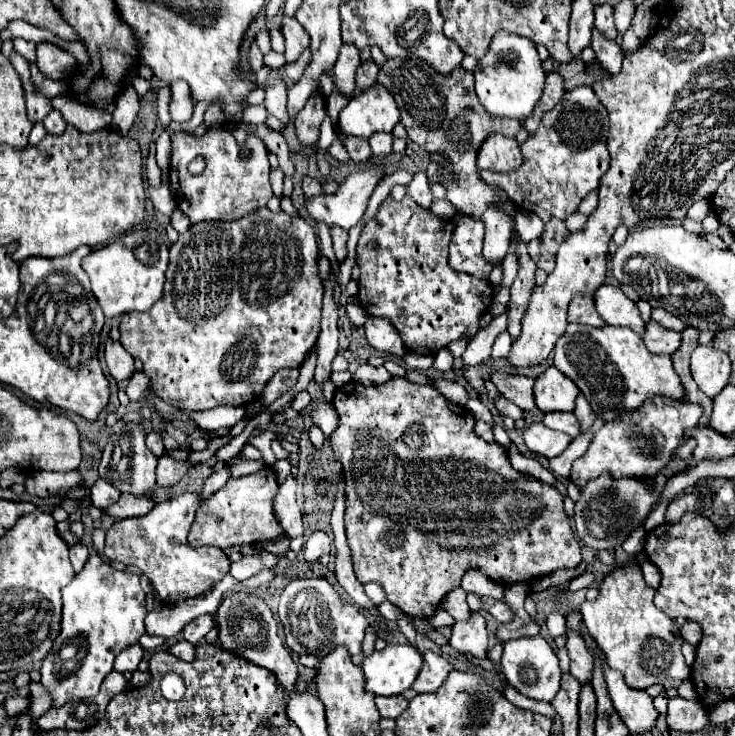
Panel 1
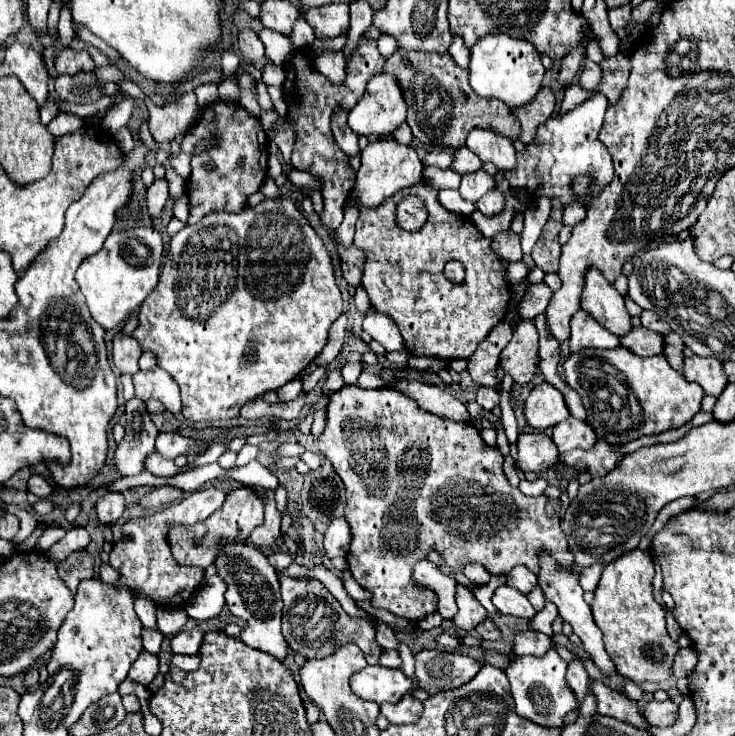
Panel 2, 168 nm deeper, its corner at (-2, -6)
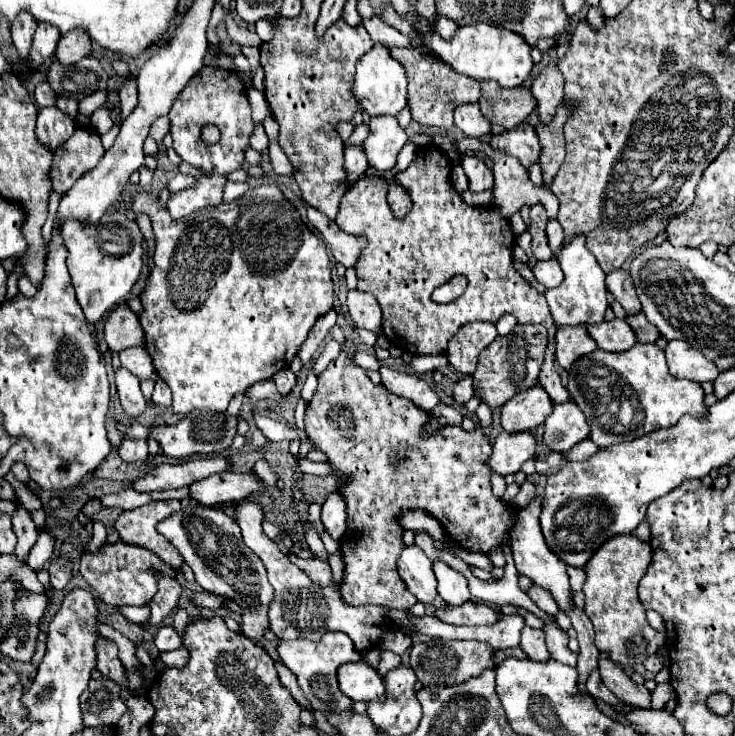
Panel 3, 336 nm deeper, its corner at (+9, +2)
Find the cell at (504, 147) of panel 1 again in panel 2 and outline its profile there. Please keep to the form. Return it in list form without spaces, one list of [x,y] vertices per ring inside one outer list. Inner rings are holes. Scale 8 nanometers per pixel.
[[[491,128],[471,130],[465,146],[483,162],[493,162],[499,170],[515,168],[515,148],[511,140],[499,132],[491,132]]]

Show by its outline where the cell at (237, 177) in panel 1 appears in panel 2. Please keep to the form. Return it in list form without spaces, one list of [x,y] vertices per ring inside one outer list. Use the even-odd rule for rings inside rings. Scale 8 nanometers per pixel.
[[[217,100],[203,108],[195,126],[185,134],[181,142],[183,152],[191,152],[205,136],[217,136],[219,144],[199,156],[191,156],[191,178],[187,180],[189,194],[189,220],[187,224],[197,224],[205,214],[213,210],[239,212],[247,206],[247,198],[259,190],[267,176],[267,134],[259,124],[259,118],[251,116],[241,104]],[[211,160],[215,170],[205,170],[203,164]]]

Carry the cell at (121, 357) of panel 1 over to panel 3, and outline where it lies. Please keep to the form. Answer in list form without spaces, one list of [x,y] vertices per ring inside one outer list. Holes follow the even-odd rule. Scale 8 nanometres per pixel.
[[[120,304],[110,312],[104,324],[104,338],[112,352],[120,352],[124,348],[142,346],[144,344],[144,332],[142,326],[132,310],[128,306]]]

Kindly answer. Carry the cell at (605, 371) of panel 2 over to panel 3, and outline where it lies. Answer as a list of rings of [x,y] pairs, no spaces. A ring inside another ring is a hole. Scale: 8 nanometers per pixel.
[[[636,344],[626,352],[594,350],[572,364],[566,388],[588,420],[590,440],[600,448],[640,438],[658,428],[670,428],[684,414],[702,416],[706,412],[702,386],[670,376],[666,356],[656,344]]]

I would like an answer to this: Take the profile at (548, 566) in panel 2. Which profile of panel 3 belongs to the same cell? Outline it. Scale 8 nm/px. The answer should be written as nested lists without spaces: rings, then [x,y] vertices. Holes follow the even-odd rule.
[[[532,500],[526,508],[520,508],[518,512],[518,518],[512,526],[512,556],[514,556],[514,564],[516,564],[516,570],[524,576],[528,576],[534,584],[538,584],[540,588],[544,588],[546,592],[550,592],[550,596],[556,600],[558,608],[562,612],[568,612],[572,608],[576,608],[574,600],[572,600],[572,590],[570,590],[570,580],[568,580],[568,574],[566,574],[566,564],[564,560],[560,560],[560,556],[556,556],[548,544],[544,544],[544,536],[540,532],[540,522],[538,522],[538,516],[540,516],[540,500]]]

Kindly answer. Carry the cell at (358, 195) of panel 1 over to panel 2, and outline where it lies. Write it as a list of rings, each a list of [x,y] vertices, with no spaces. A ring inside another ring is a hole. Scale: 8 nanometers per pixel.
[[[391,138],[373,142],[361,152],[361,168],[357,172],[353,194],[359,196],[359,206],[373,208],[375,204],[381,204],[389,196],[393,196],[395,192],[399,192],[403,188],[409,188],[411,184],[419,182],[421,180],[421,170],[423,170],[423,166],[421,166],[419,154],[411,146],[399,144]]]

